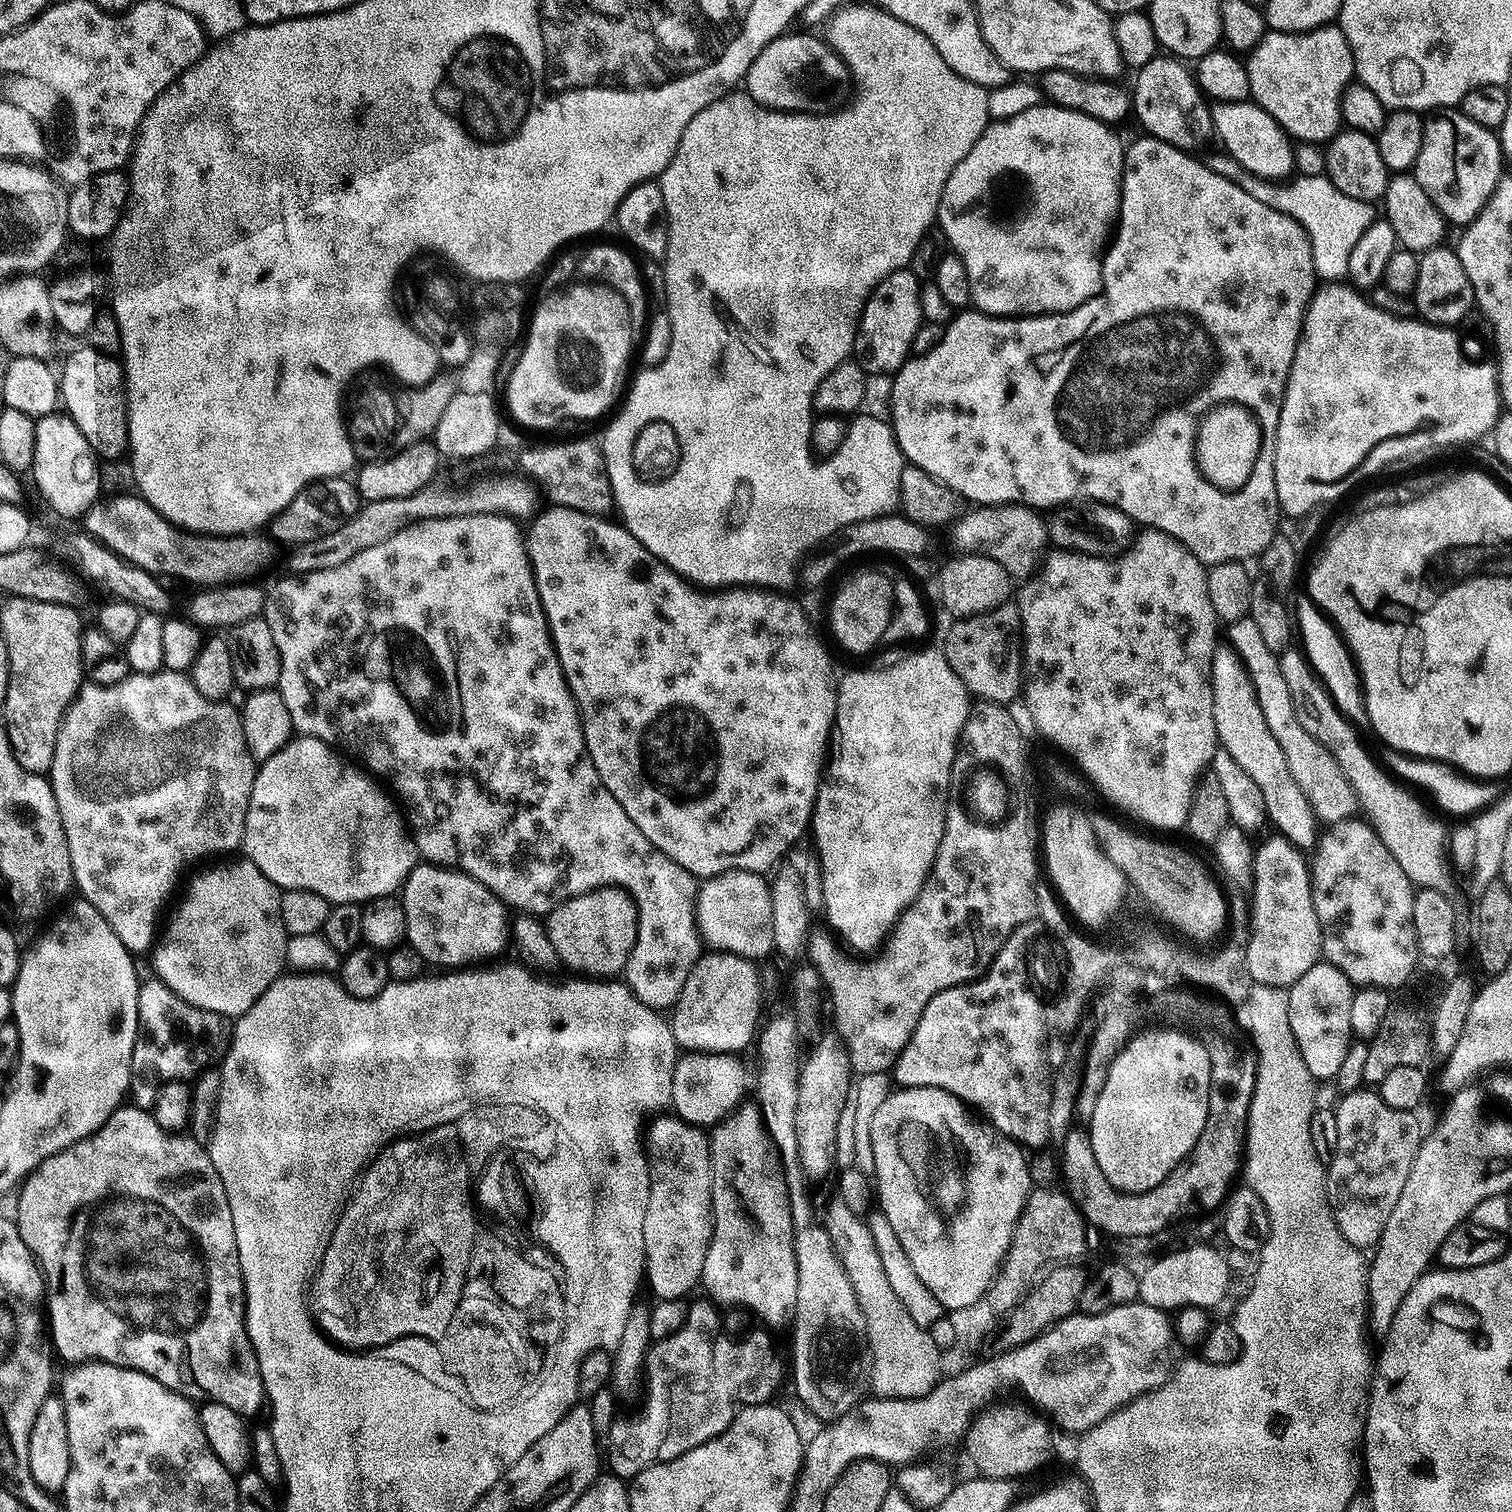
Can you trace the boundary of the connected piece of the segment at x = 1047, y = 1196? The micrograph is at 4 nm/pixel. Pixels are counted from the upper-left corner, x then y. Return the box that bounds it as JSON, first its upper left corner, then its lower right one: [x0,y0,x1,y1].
[986,1187,1088,1318]

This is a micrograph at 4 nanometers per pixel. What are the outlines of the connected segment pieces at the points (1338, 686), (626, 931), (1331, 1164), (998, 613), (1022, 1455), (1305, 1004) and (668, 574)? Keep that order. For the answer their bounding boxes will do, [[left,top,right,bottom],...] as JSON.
[[1294,596,1371,729],[546,888,638,978],[1326,1090,1422,1250],[942,602,1024,705],[966,1404,1054,1482],[1287,962,1354,1081],[526,506,838,878]]

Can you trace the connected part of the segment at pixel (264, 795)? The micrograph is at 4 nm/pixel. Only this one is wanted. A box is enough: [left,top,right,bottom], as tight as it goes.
[242,735,418,905]

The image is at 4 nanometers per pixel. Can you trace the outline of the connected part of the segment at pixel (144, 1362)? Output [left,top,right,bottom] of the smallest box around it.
[14,1106,266,1418]

